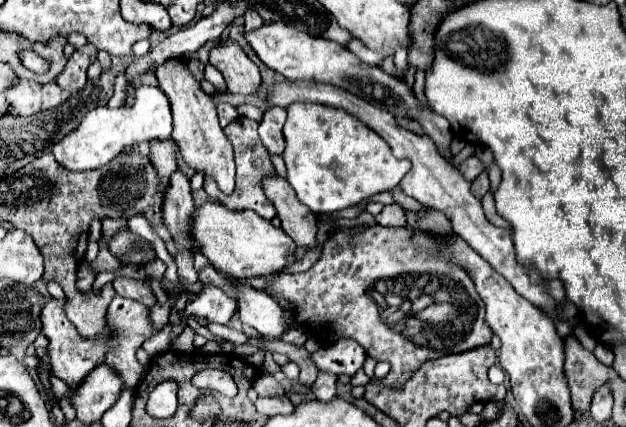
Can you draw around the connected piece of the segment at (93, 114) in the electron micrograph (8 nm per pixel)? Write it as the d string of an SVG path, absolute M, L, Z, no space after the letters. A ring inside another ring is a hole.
M138 87L132 105L118 109L96 107L86 113L78 129L68 133L52 149L56 161L70 171L92 171L110 163L124 147L150 139L168 139L172 135L172 111L168 99L156 87Z

